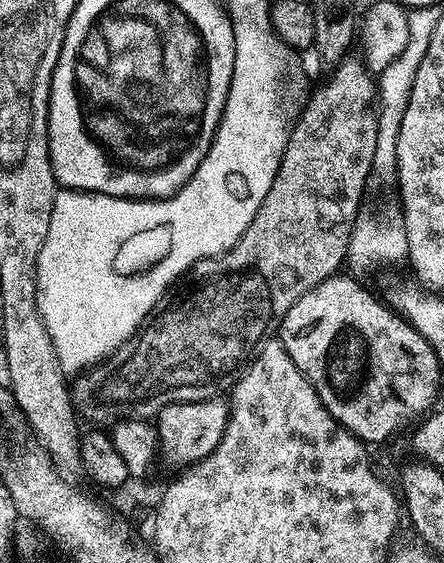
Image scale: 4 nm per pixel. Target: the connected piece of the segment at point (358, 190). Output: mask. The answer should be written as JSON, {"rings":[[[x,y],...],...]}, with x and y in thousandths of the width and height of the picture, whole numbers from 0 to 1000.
{"rings":[[[777,105],[745,124],[732,151],[721,151],[682,181],[671,206],[664,210],[658,234],[649,238],[644,268],[635,275],[635,290],[617,311],[617,325],[608,325],[608,339],[599,339],[599,353],[590,353],[590,368],[563,389],[563,403],[554,403],[550,417],[536,425],[527,439],[511,442],[507,449],[493,449],[486,456],[466,456],[430,471],[417,485],[405,490],[365,524],[365,531],[324,567],[324,575],[306,586],[306,591],[275,616],[266,616],[248,632],[234,636],[221,648],[207,650],[187,666],[169,671],[158,696],[169,725],[182,735],[189,734],[207,746],[207,751],[250,750],[255,744],[342,744],[360,735],[365,723],[403,712],[468,712],[475,705],[502,700],[525,682],[529,664],[570,632],[572,622],[606,597],[604,583],[615,583],[617,572],[644,560],[653,545],[662,545],[667,533],[689,517],[716,510],[734,496],[759,490],[768,483],[766,469],[777,469],[784,455],[784,433],[797,412],[793,398],[811,378],[811,355],[820,350],[820,321],[838,311],[838,291],[842,290],[842,259],[851,254],[851,218],[847,202],[851,199],[851,151],[840,131],[831,130],[813,107]]]}

